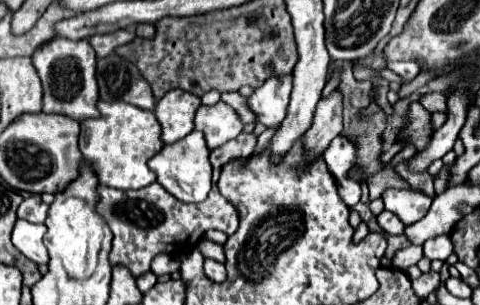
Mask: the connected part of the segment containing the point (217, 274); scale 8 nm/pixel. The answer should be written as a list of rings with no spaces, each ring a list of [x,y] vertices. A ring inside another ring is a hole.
[[[205,259],[204,273],[206,273],[208,279],[212,279],[212,281],[216,281],[216,283],[222,283],[224,279],[227,279],[227,272],[224,263],[214,261],[214,259]]]

